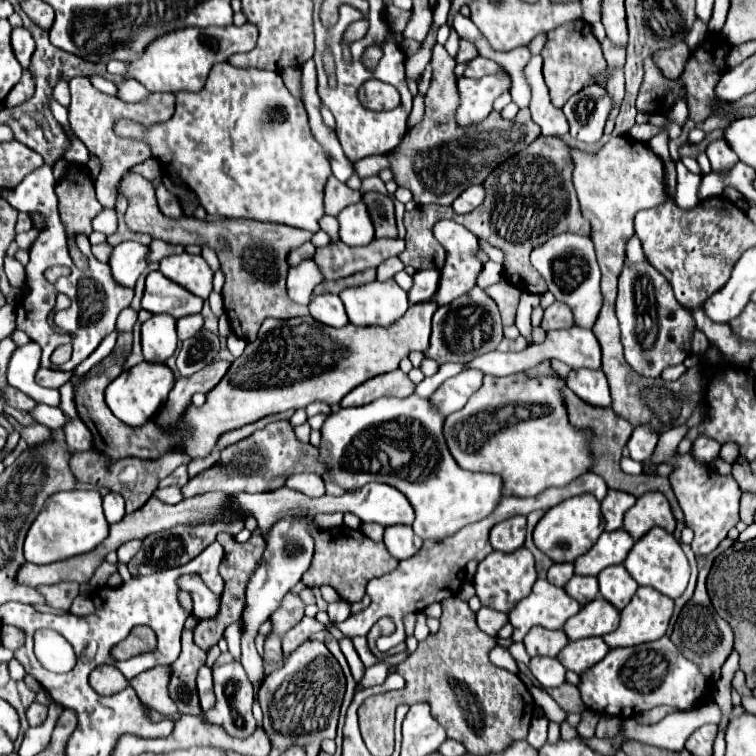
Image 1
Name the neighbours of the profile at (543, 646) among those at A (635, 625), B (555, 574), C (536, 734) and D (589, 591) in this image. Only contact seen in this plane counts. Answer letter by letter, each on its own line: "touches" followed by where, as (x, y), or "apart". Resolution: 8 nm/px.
A: apart
B: apart
C: apart
D: apart

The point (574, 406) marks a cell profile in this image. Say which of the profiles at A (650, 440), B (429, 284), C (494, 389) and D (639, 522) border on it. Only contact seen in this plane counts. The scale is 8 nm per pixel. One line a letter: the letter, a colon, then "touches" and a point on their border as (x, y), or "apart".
A: touches (629, 437)
B: apart
C: touches (568, 416)
D: touches (665, 498)

